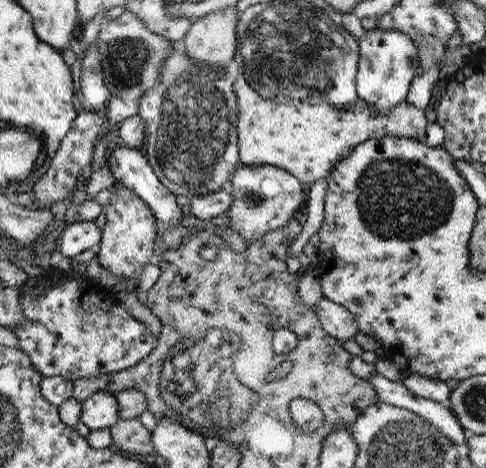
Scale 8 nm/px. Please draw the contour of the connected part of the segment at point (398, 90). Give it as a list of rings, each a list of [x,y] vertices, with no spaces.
[[[375,28],[367,30],[359,43],[359,67],[356,77],[356,89],[359,99],[365,101],[386,116],[397,104],[407,100],[411,82],[420,74],[419,57],[416,45],[410,36],[399,30]]]

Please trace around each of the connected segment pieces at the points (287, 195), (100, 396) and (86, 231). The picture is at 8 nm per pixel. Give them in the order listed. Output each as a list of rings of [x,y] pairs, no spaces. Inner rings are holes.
[[[240,164],[233,172],[228,188],[228,194],[232,196],[232,207],[224,217],[229,219],[226,229],[235,230],[248,244],[254,240],[266,236],[272,230],[282,230],[292,222],[292,214],[298,210],[302,202],[302,184],[298,182],[299,177],[288,172],[287,169],[270,166],[268,164],[257,164],[246,166]]]
[[[95,392],[91,398],[81,403],[79,420],[91,431],[104,430],[114,426],[120,420],[118,401],[110,392]]]
[[[75,222],[60,236],[62,245],[60,246],[60,253],[64,257],[76,257],[77,255],[94,248],[101,242],[102,232],[98,228],[96,222]]]

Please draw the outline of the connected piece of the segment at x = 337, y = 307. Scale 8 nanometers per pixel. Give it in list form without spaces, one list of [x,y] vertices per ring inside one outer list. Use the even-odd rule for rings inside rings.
[[[322,297],[315,305],[315,312],[321,328],[340,342],[352,340],[359,334],[359,323],[355,314],[344,308],[344,305]]]

